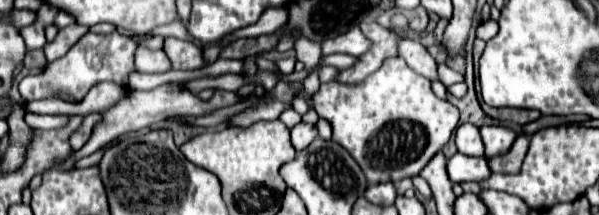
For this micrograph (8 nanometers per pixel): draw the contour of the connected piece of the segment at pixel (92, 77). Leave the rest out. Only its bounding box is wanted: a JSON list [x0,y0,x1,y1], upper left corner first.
[20,32,134,102]

